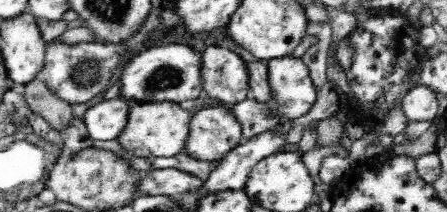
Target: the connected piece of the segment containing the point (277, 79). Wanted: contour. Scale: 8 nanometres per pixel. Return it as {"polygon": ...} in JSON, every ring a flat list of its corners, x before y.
{"polygon":[[292,55,272,58,267,65,269,81,277,95,272,103,277,104,280,116,293,120,308,114,317,100,317,86,303,58]]}

